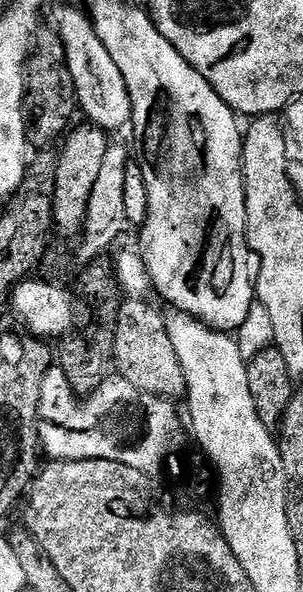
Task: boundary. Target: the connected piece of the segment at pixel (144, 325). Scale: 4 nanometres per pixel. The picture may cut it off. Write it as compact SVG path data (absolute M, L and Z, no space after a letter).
M134 298L124 299L120 303L112 346L113 368L118 379L129 382L129 386L137 391L179 402L187 394L185 374L181 370L181 362L177 362L177 350L173 350L173 338L169 338L164 313L159 313L149 305L147 300Z

